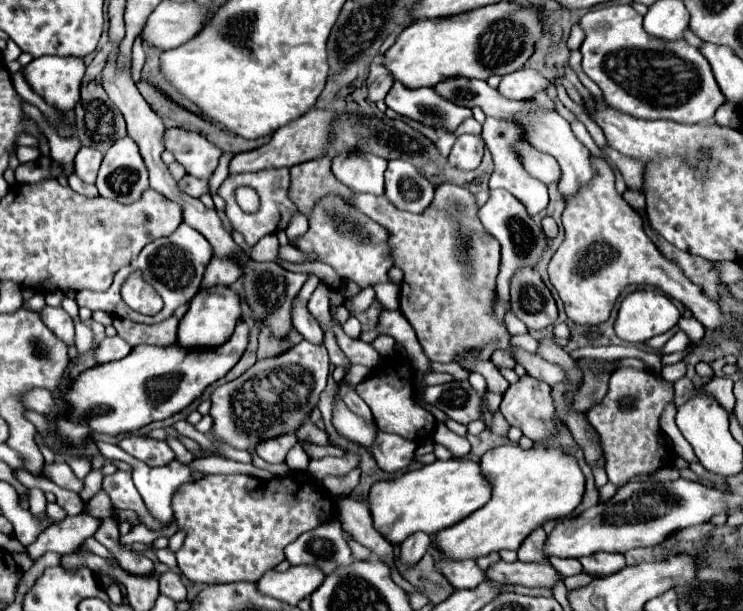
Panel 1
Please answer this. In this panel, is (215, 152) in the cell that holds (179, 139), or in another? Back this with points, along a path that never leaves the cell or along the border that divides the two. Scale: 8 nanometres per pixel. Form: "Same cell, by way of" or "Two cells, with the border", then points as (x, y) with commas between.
Same cell, by way of (197, 144)

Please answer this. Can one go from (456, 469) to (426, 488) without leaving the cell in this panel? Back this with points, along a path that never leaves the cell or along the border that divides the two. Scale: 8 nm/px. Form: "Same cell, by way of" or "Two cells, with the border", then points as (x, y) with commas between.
Same cell, by way of (451, 486)

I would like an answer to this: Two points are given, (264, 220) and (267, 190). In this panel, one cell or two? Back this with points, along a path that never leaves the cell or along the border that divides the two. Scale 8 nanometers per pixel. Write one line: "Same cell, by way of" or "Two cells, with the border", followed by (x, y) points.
Same cell, by way of (268, 205)

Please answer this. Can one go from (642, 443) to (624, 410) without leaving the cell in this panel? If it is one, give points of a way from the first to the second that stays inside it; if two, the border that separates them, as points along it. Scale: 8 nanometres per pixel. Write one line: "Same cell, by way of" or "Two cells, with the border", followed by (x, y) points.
Same cell, by way of (631, 427)

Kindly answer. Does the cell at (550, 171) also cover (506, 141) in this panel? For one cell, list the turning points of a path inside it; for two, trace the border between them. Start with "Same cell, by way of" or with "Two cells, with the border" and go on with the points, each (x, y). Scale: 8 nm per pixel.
Two cells, with the border (527, 143), (521, 143), (517, 147), (520, 160), (524, 168), (534, 178), (547, 185)

